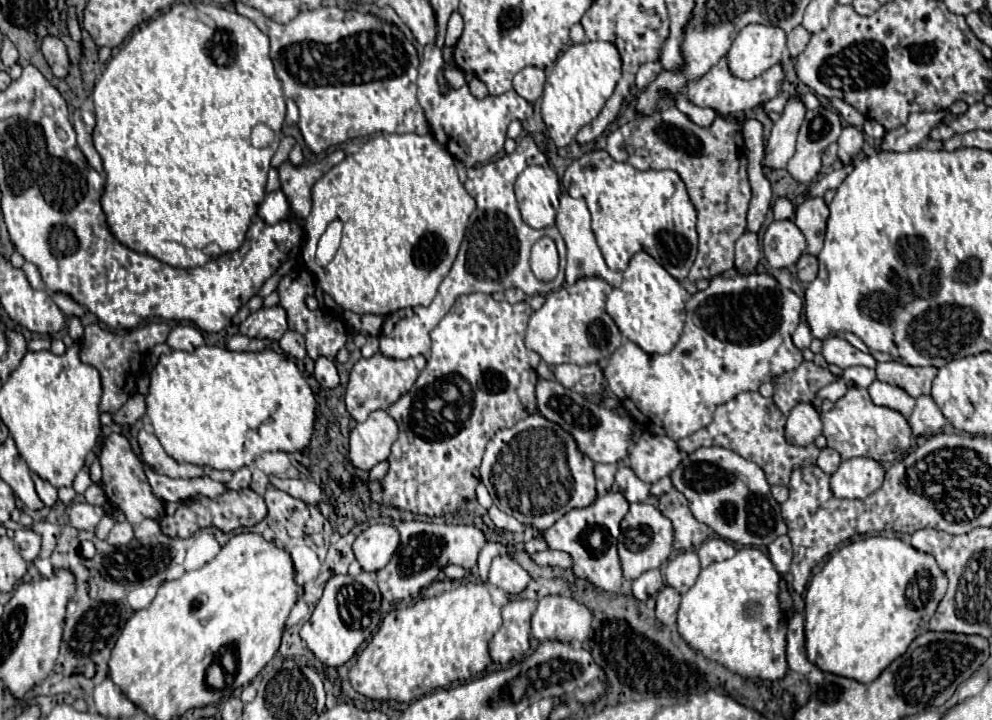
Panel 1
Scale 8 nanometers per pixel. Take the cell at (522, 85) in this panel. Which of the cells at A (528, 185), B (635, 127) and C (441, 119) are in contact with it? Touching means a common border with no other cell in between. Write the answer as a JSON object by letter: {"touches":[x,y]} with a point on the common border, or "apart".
{"A":"apart","B":"apart","C":{"touches":[522,97]}}

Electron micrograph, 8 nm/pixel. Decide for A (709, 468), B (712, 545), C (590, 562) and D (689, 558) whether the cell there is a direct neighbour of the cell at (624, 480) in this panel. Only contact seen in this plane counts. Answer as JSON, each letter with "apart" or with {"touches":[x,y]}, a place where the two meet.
{"A":"apart","B":"apart","C":{"touches":[624,497]},"D":"apart"}

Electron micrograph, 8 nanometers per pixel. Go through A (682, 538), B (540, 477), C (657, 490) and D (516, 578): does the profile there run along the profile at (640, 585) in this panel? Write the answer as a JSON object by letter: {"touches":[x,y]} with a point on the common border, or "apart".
{"A":"apart","B":"apart","C":"apart","D":"apart"}

